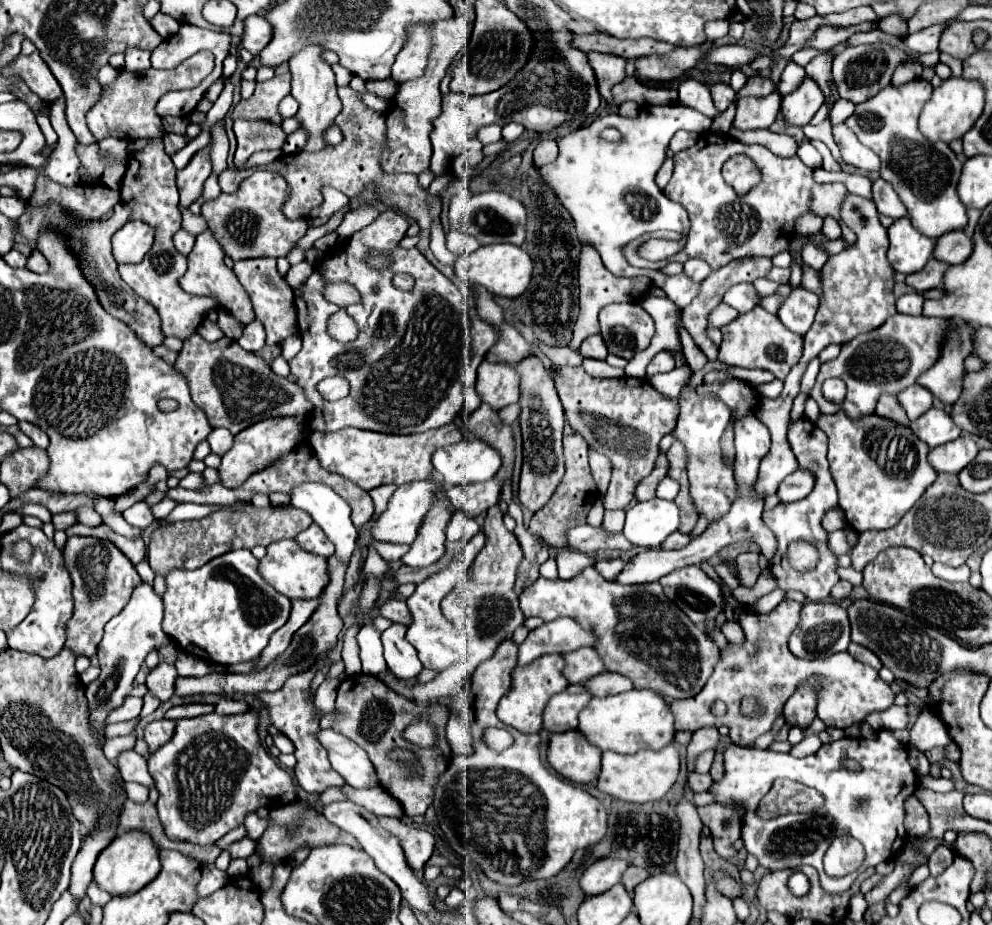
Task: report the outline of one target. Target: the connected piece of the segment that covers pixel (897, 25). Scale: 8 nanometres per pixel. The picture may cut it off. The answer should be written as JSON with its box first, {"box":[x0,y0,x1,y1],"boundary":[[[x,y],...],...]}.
{"box":[879,16,907,36],"boundary":[[[887,16],[879,22],[879,28],[887,34],[895,34],[895,36],[905,36],[907,34],[907,22],[901,20],[899,16]]]}

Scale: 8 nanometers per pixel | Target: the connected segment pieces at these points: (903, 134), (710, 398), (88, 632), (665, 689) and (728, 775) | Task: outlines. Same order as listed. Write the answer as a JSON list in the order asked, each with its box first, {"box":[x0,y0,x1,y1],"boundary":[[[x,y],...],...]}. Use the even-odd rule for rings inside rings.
[{"box":[845,78,967,238],"boundary":[[[923,78],[901,86],[889,84],[877,96],[857,104],[845,124],[857,134],[863,146],[871,148],[881,158],[881,178],[893,184],[915,228],[929,238],[939,238],[945,232],[965,228],[967,214],[957,196],[957,180],[963,162],[945,142],[925,140],[917,128],[921,108],[931,94],[933,86]]]},{"box":[675,382,737,524],"boundary":[[[685,382],[679,394],[679,416],[675,424],[675,440],[685,446],[687,452],[687,476],[689,476],[689,496],[699,516],[707,518],[707,524],[715,524],[725,516],[733,504],[733,488],[737,480],[733,476],[733,466],[723,464],[721,436],[727,428],[731,414],[728,407],[713,394],[699,396],[697,390],[691,390],[691,382]]]},{"box":[63,536,141,658],"boundary":[[[73,536],[65,544],[63,558],[73,580],[75,600],[73,616],[67,622],[65,646],[71,648],[75,654],[85,654],[87,658],[91,658],[103,638],[105,622],[109,622],[125,606],[125,600],[129,600],[133,588],[141,584],[141,578],[135,566],[129,564],[129,558],[125,558],[125,554],[107,540]]]},{"box":[519,566,719,698],"boundary":[[[587,566],[583,572],[579,572],[575,578],[569,580],[539,578],[537,582],[525,588],[525,592],[519,596],[519,602],[525,618],[539,616],[543,618],[543,622],[551,622],[559,616],[569,616],[583,630],[591,630],[595,634],[593,648],[603,660],[605,672],[617,672],[627,676],[637,690],[645,688],[661,696],[693,698],[703,690],[719,656],[719,648],[709,638],[709,634],[697,628],[683,610],[679,610],[669,598],[665,598],[659,582],[641,586],[621,586],[617,582],[605,580],[593,566]]]},{"box":[709,732,917,896],"boundary":[[[879,732],[873,740],[843,738],[831,744],[823,744],[817,750],[817,754],[805,758],[795,758],[791,754],[779,754],[771,750],[729,746],[723,752],[723,766],[725,770],[721,780],[713,780],[709,792],[715,796],[715,802],[723,806],[743,808],[741,840],[745,844],[745,850],[751,856],[755,856],[759,866],[763,866],[769,872],[783,868],[793,870],[803,864],[809,864],[819,872],[823,892],[835,896],[849,890],[855,882],[855,878],[829,878],[823,872],[823,854],[835,836],[851,834],[863,844],[867,858],[859,872],[863,872],[869,866],[877,866],[879,862],[891,860],[893,854],[897,854],[903,846],[903,802],[909,794],[913,794],[917,786],[917,776],[907,760],[907,748],[903,748],[903,744],[889,732]],[[845,758],[859,762],[861,770],[847,770],[843,766]],[[781,776],[823,792],[823,808],[807,814],[785,814],[775,820],[757,818],[755,810],[759,800],[765,796],[769,786],[773,786],[773,780]],[[859,798],[865,798],[861,806],[857,804]]]}]

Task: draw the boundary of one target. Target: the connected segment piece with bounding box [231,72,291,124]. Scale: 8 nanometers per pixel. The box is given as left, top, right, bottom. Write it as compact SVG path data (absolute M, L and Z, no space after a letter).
M281 72L275 74L267 82L259 82L253 96L249 100L241 100L231 118L233 120L265 120L271 124L281 124L281 116L277 116L277 104L291 92L291 74Z

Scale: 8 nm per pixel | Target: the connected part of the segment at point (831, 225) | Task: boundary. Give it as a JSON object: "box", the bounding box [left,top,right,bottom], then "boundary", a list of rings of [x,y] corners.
{"box":[821,220,841,240],"boundary":[[[825,220],[821,232],[823,232],[823,236],[825,236],[827,240],[837,240],[837,238],[841,238],[841,228],[839,228],[839,224],[837,224],[835,220]]]}

